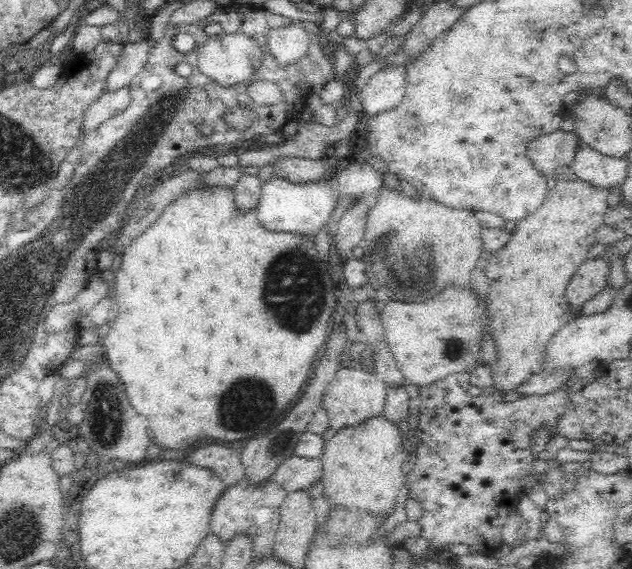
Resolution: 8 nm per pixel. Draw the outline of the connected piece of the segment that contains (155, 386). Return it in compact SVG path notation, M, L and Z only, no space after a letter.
M194 187L170 202L160 218L153 222L150 228L136 236L130 247L118 256L116 285L112 288L113 321L105 336L100 338L99 344L104 348L103 353L110 368L117 372L122 385L126 386L125 392L130 398L132 408L148 418L148 432L154 444L168 450L184 450L200 440L248 441L270 432L280 422L284 412L290 406L294 406L294 402L298 400L298 396L307 385L317 358L321 355L328 336L326 330L328 321L332 315L332 308L336 306L336 298L332 294L334 292L332 282L336 280L332 280L328 274L330 264L327 258L320 256L314 246L314 240L308 240L291 232L270 232L270 230L266 232L258 222L255 208L240 214L235 207L232 188Z

